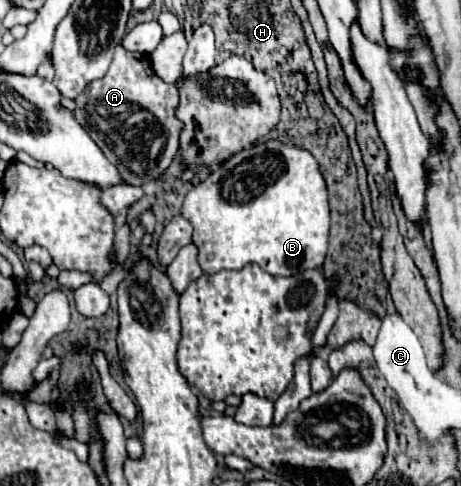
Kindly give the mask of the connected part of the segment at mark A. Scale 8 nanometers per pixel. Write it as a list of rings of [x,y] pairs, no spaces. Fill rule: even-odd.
[[[122,44],[116,46],[112,64],[104,78],[90,82],[84,92],[76,96],[74,116],[88,136],[100,146],[106,158],[116,164],[124,182],[142,186],[158,178],[178,152],[178,136],[182,122],[174,116],[178,106],[178,88],[156,78],[148,54],[130,52]],[[142,114],[142,122],[130,122],[130,118]],[[156,142],[156,154],[150,154]]]

